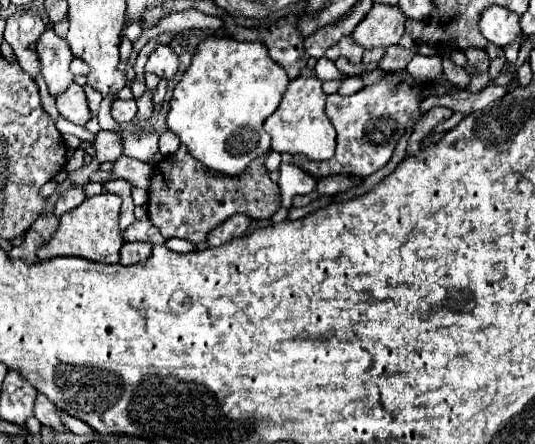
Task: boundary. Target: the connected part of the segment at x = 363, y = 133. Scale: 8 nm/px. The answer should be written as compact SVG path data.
M401 69L381 77L377 83L367 85L349 97L343 97L339 93L327 95L325 113L337 131L337 151L329 161L307 163L307 159L295 157L295 165L313 177L369 177L389 163L399 139L407 131L407 123L419 121L423 117L419 109L423 89L427 89L427 83L423 79L417 79L407 69Z

